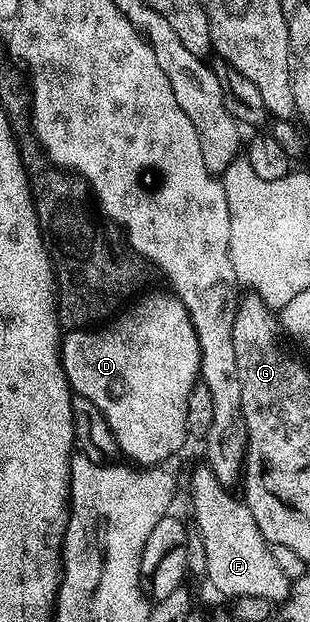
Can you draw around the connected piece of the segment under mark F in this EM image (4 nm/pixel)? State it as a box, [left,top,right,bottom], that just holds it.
[189,465,291,605]

